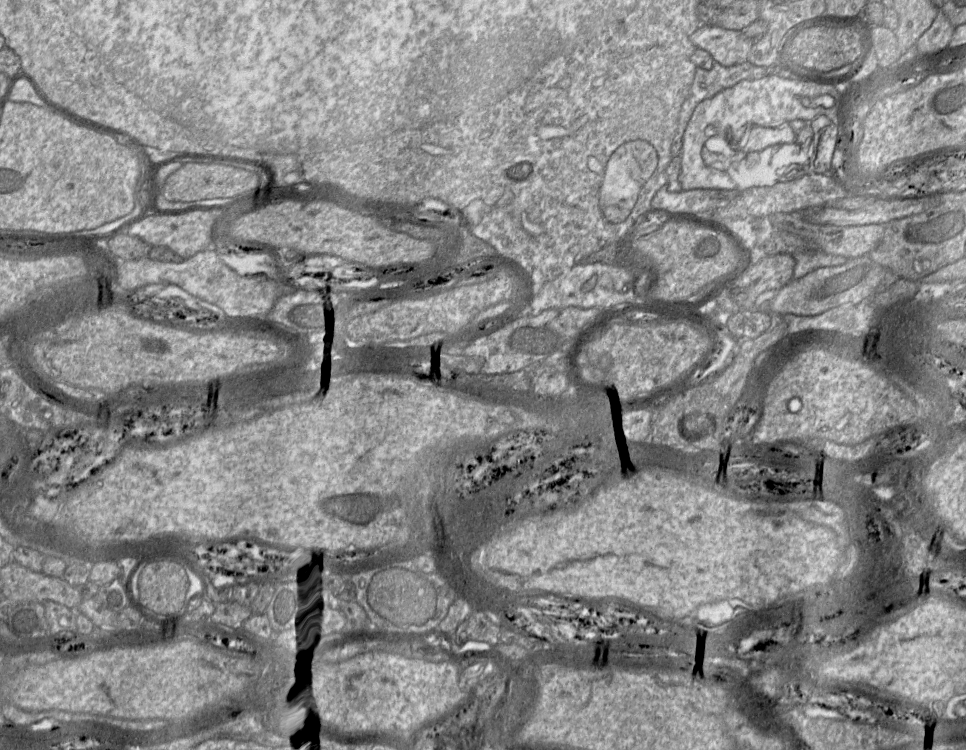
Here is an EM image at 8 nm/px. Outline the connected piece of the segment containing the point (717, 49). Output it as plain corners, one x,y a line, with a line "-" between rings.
703,25
690,36
696,48
710,53
716,63
732,66
747,61
754,40
743,31
730,30
718,25

